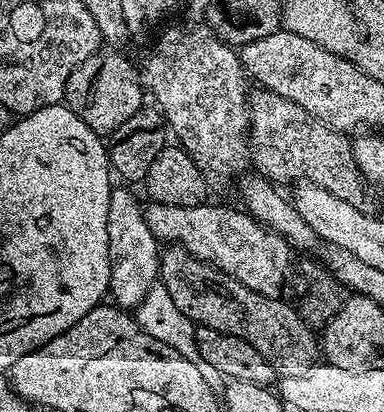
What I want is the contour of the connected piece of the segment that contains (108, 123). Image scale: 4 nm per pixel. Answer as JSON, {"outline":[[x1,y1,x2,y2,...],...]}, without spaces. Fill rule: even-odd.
{"outline":[[99,49,97,52,89,56,68,77,68,83,65,84,64,103,69,109,84,123,91,127,92,131,96,131,98,136,106,137,120,128,128,119,132,117,140,108,143,108,142,89,144,93,144,83,141,72,138,71,135,65,122,53,118,51,105,51]]}

